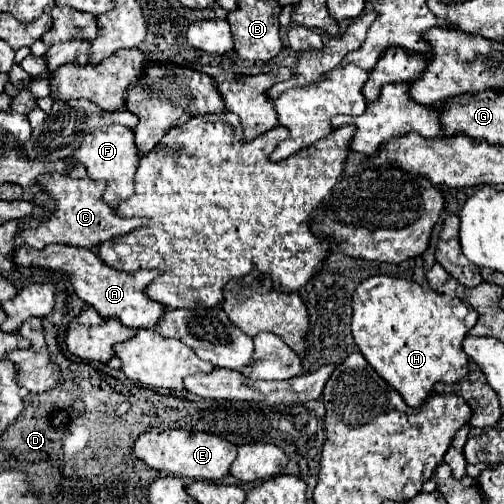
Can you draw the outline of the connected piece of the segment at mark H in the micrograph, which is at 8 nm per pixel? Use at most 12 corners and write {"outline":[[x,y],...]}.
{"outline":[[404,278],[364,280],[352,338],[418,408],[468,378],[478,314]]}

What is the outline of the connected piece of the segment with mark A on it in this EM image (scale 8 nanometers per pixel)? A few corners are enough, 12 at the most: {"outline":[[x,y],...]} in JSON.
{"outline":[[18,246],[14,264],[64,268],[78,298],[128,328],[154,328],[158,270],[114,270],[92,250]]}

